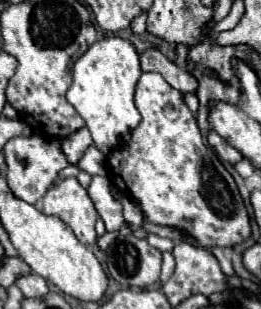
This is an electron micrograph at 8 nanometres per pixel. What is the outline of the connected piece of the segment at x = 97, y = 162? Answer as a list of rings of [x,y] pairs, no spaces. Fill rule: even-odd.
[[[91,146],[91,148],[81,156],[81,160],[77,162],[77,166],[79,166],[81,170],[89,172],[91,176],[95,176],[95,174],[107,174],[107,172],[105,172],[105,156],[103,156],[95,146]]]

